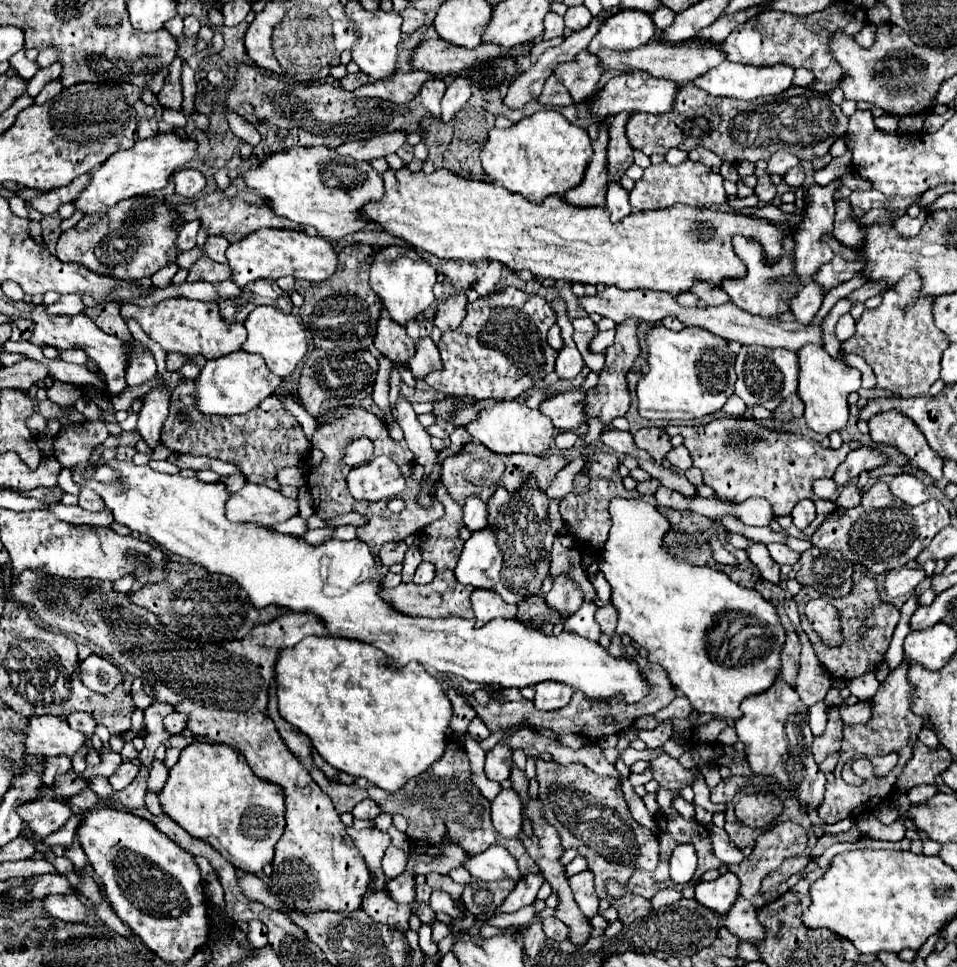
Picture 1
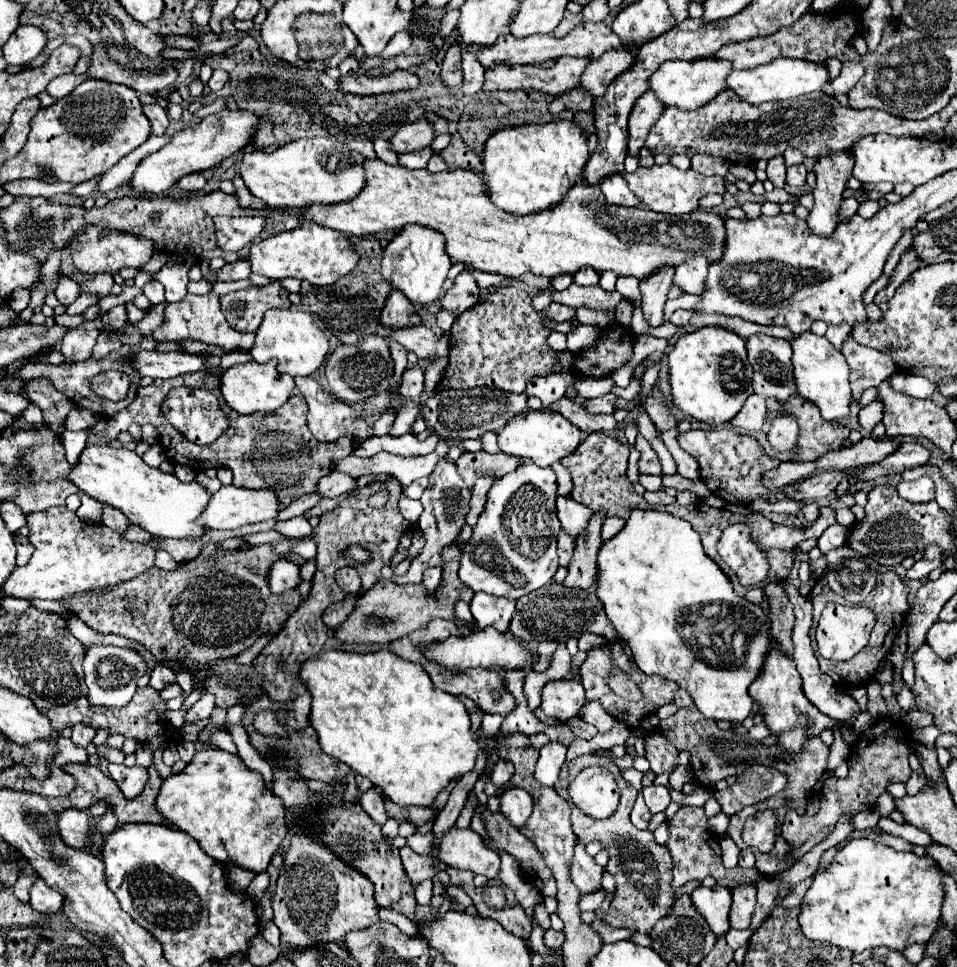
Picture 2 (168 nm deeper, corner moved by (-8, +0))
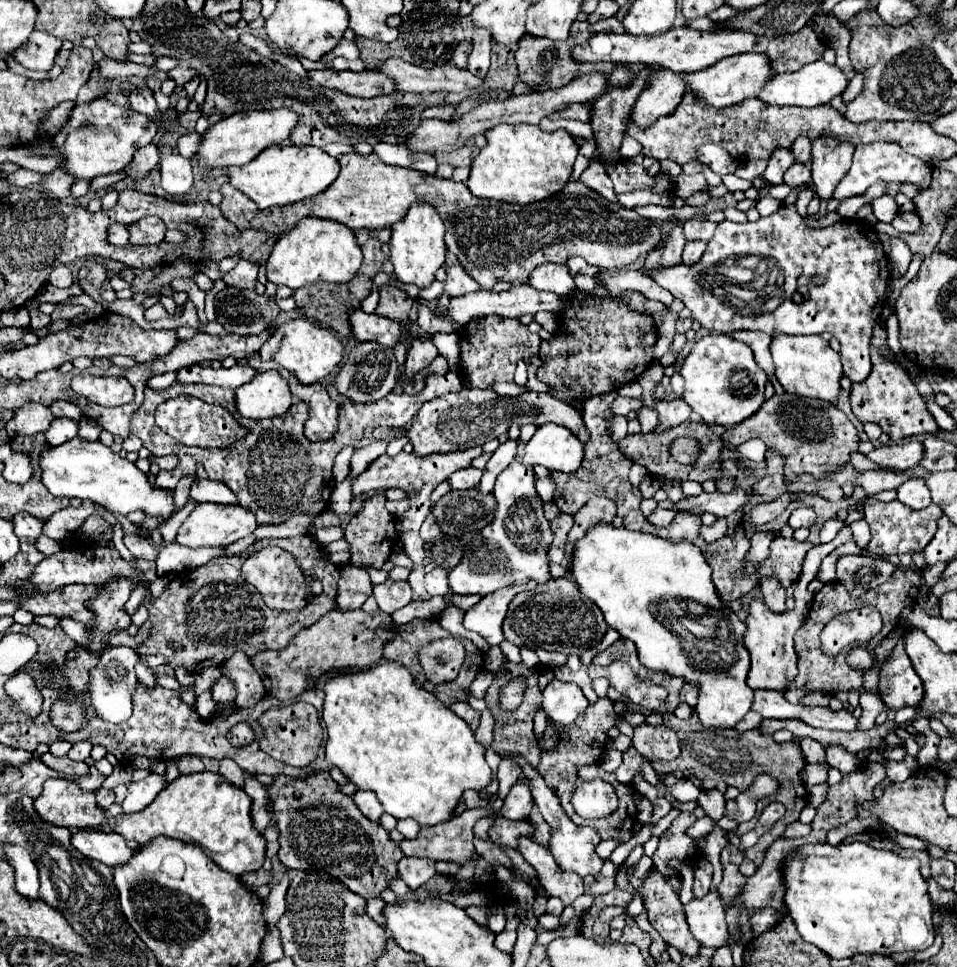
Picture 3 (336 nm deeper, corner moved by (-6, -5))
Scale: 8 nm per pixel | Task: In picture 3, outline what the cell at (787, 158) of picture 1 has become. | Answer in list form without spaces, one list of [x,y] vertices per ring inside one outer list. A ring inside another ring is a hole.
[[[798,137],[792,145],[792,155],[798,163],[806,163],[810,159],[810,143],[806,137]]]

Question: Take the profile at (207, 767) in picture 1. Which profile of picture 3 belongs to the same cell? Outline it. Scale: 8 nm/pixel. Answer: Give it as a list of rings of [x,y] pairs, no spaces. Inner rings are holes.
[[[200,771],[200,773],[190,773],[190,775],[180,775],[178,779],[174,779],[172,783],[166,785],[164,791],[158,793],[158,797],[152,801],[152,805],[148,805],[146,809],[142,809],[140,813],[122,813],[118,817],[112,817],[108,821],[110,829],[120,833],[126,841],[134,841],[138,845],[148,843],[152,837],[158,835],[166,835],[172,839],[180,839],[186,843],[194,843],[198,845],[218,867],[222,867],[224,871],[232,873],[232,875],[242,875],[248,871],[258,871],[262,869],[264,863],[264,855],[266,855],[266,839],[264,835],[254,827],[252,815],[252,799],[246,795],[246,791],[242,787],[236,787],[232,783],[228,783],[220,773],[212,773],[212,771]]]

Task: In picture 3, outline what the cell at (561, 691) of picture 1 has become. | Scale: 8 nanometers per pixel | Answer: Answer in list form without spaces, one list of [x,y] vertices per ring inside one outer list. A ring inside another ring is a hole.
[[[552,679],[546,685],[542,697],[544,713],[558,725],[570,725],[588,707],[588,699],[578,685],[558,679]]]

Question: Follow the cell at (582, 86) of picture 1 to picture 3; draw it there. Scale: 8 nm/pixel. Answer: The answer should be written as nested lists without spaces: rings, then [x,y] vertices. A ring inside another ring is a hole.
[[[390,57],[384,65],[380,65],[380,71],[388,73],[388,77],[396,81],[400,91],[414,93],[462,93],[468,89],[476,89],[484,83],[466,69],[456,69],[450,63],[426,69],[406,63],[400,57]]]

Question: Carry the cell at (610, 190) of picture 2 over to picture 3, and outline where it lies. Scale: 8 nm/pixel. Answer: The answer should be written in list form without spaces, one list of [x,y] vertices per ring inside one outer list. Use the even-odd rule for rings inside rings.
[[[592,159],[590,165],[586,167],[586,171],[580,175],[580,181],[582,181],[586,187],[590,187],[590,189],[594,189],[596,193],[600,193],[602,197],[606,197],[608,201],[618,203],[618,195],[616,195],[616,191],[614,191],[614,187],[612,187],[612,181],[610,181],[608,173],[606,173],[606,165],[600,165],[600,161]]]

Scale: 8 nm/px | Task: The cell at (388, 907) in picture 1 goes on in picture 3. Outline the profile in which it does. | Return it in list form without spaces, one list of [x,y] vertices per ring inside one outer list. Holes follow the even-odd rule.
[[[314,773],[306,779],[292,779],[292,777],[276,777],[274,785],[270,787],[270,799],[274,817],[278,821],[280,831],[280,851],[278,857],[288,869],[318,869],[324,871],[338,881],[342,881],[350,891],[362,895],[364,899],[380,897],[384,889],[390,887],[390,881],[398,879],[398,861],[404,857],[400,847],[390,841],[388,833],[382,829],[380,823],[368,821],[350,795],[344,795],[338,783],[330,777],[330,773]]]

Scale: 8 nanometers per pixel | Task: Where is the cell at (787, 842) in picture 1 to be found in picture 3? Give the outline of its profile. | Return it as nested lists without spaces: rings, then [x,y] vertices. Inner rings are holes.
[[[680,813],[678,819],[674,819],[674,823],[668,827],[668,831],[662,833],[660,837],[660,845],[654,853],[654,867],[664,873],[666,877],[672,877],[672,875],[680,875],[672,865],[670,861],[672,859],[678,859],[678,861],[684,861],[684,863],[690,863],[698,851],[696,843],[692,837],[688,837],[686,829],[692,827],[696,821],[696,815],[694,813]]]

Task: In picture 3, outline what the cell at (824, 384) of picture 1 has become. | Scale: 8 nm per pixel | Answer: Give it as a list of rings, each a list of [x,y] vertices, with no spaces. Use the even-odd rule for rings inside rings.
[[[776,335],[770,345],[774,365],[776,365],[776,379],[780,385],[798,397],[812,397],[822,399],[828,403],[836,403],[840,395],[840,379],[844,375],[840,365],[840,355],[828,345],[826,339],[820,335]]]

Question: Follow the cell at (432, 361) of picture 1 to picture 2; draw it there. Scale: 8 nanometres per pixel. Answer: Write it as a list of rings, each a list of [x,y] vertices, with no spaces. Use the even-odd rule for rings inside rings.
[[[414,326],[414,328],[390,328],[386,330],[386,338],[400,342],[408,352],[414,352],[418,358],[430,360],[438,356],[448,356],[450,344],[448,336],[436,336],[426,326]]]

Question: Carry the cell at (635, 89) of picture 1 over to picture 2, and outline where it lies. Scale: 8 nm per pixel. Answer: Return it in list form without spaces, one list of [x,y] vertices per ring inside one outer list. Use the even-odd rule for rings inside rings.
[[[692,60],[692,62],[666,62],[650,78],[650,88],[666,104],[680,110],[694,110],[726,90],[726,76],[730,76],[732,66],[726,60]]]

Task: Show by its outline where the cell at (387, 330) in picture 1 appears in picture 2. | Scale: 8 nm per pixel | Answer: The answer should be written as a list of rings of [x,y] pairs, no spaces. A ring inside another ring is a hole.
[[[392,290],[382,308],[380,324],[384,324],[386,328],[408,328],[408,326],[418,326],[420,316],[414,310],[414,304],[410,304],[410,300],[402,296],[402,292]]]

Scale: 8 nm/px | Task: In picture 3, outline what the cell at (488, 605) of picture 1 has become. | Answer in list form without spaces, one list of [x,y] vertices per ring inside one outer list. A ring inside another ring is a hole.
[[[498,589],[480,599],[474,607],[470,607],[464,615],[464,627],[482,635],[490,645],[500,645],[504,641],[502,623],[508,613],[510,601],[516,597],[520,589]]]

